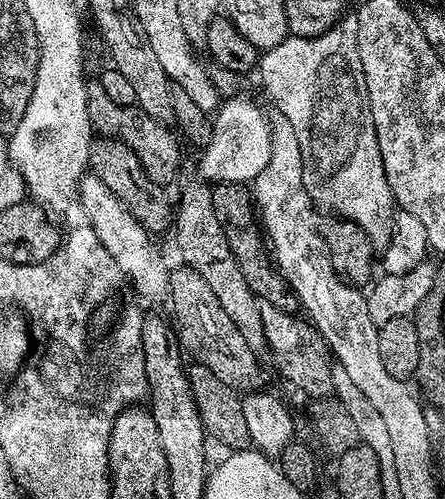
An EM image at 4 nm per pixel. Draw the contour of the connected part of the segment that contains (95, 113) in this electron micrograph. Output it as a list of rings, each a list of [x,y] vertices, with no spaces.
[[[100,82],[89,84],[89,122],[93,125],[94,133],[105,138],[122,140],[137,155],[143,170],[147,170],[147,178],[151,178],[151,182],[169,186],[169,183],[176,178],[177,171],[181,168],[182,141],[178,133],[172,127],[160,124],[136,106],[131,108],[115,106],[115,102],[111,102],[107,94],[103,94]]]

